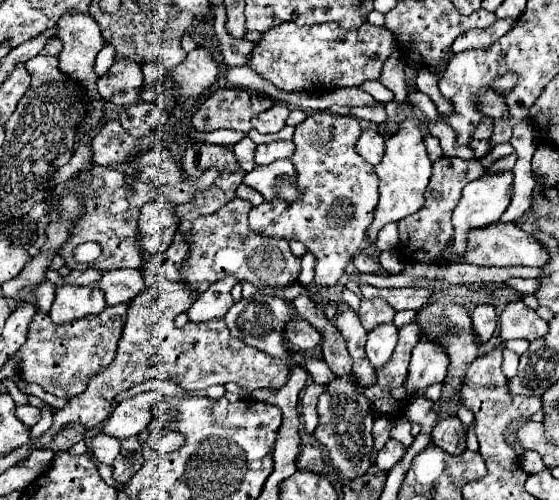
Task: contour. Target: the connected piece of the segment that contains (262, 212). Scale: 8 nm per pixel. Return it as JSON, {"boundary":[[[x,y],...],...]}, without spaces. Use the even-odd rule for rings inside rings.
{"boundary":[[[328,111],[310,115],[296,127],[292,139],[296,149],[290,161],[298,173],[296,187],[300,197],[296,201],[274,197],[250,211],[250,231],[286,241],[296,239],[308,247],[316,257],[314,281],[318,285],[330,285],[342,277],[346,263],[364,241],[364,233],[372,223],[372,211],[378,203],[378,179],[374,167],[368,167],[368,163],[354,151],[360,133],[360,123],[354,117],[332,115]]]}

